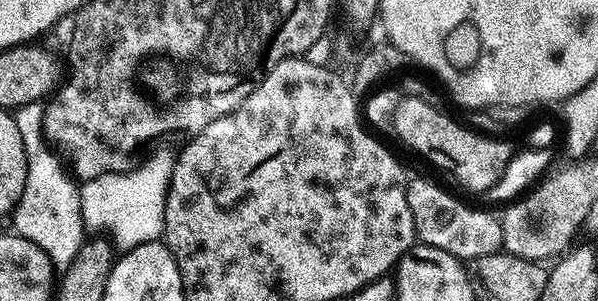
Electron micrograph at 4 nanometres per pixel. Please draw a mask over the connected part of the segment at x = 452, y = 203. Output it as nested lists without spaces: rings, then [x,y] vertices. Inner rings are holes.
[[[412,177],[407,184],[409,212],[413,212],[416,239],[424,246],[441,248],[460,260],[474,260],[486,254],[500,253],[503,245],[503,224],[487,210],[478,210],[427,178]]]

